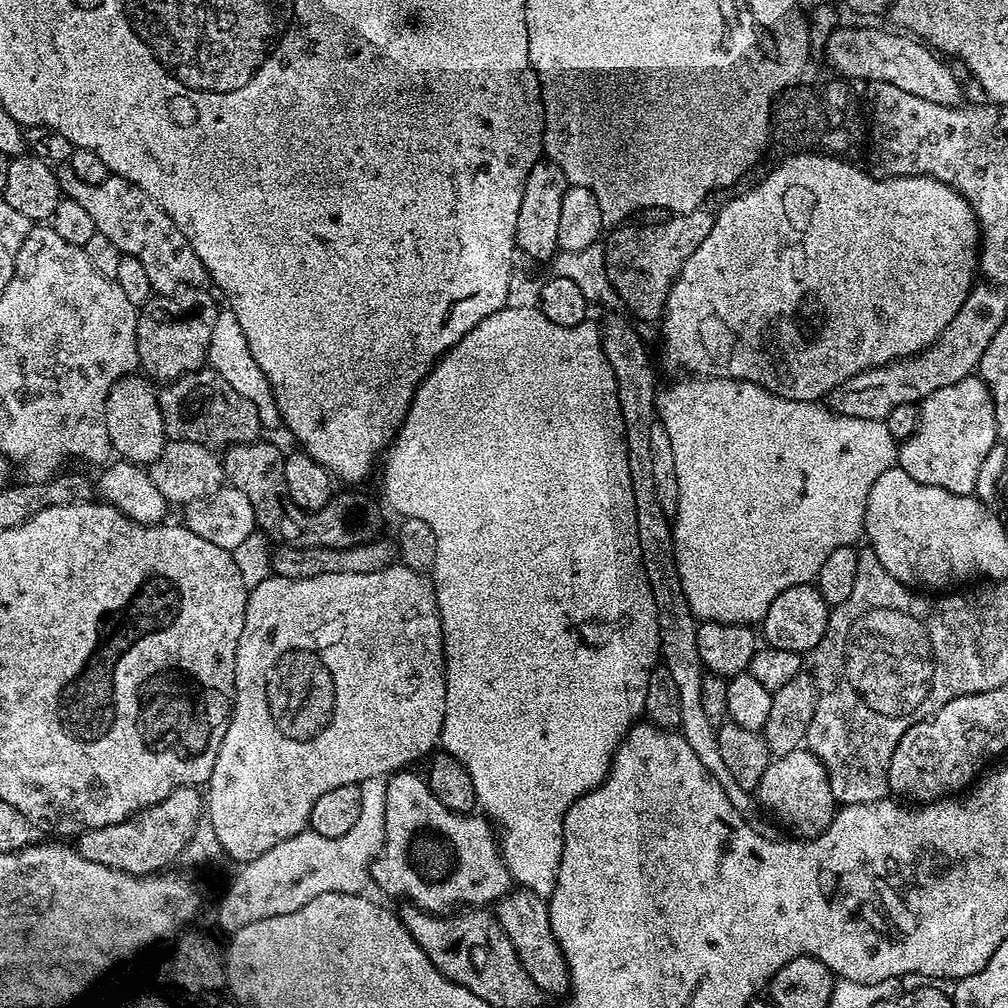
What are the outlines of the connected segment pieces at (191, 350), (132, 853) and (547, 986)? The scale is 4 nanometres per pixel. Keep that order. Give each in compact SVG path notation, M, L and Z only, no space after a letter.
M185 286L175 292L154 294L138 309L136 349L140 368L153 381L176 380L188 372L198 372L205 367L210 334L214 334L214 322L221 311L216 305L217 297L213 296L204 288Z
M175 788L162 802L149 808L143 808L134 816L128 816L122 822L110 826L90 828L79 833L78 851L90 862L98 862L107 868L117 868L136 875L156 874L167 869L171 860L180 860L184 847L194 838L194 830L205 815L206 800L201 789Z
M520 886L496 901L494 915L502 930L510 938L522 966L526 966L526 972L534 978L534 982L538 982L545 997L567 997L574 976L570 971L569 957L560 949L552 933L547 899L539 892L531 892L529 888Z

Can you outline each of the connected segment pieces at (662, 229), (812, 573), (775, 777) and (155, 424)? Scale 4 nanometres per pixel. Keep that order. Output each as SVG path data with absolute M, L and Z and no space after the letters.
M703 207L692 212L669 215L661 224L625 222L613 227L603 241L606 254L606 274L620 296L620 304L628 307L640 322L659 321L664 314L670 290L682 266L702 246L706 234L716 221L715 215Z
M713 376L684 378L681 384L669 390L665 400L663 397L662 423L666 434L670 434L670 446L674 446L674 466L678 470L678 510L672 526L678 574L692 612L700 622L759 625L766 618L766 610L770 610L770 602L774 602L782 590L813 583L822 570L822 562L826 562L834 550L855 545L855 540L861 539L870 486L874 486L876 479L898 460L898 441L890 434L885 421L841 416L831 407L814 400L787 400L749 380L727 380Z
M798 747L790 754L775 757L768 764L756 791L756 800L761 807L766 806L780 820L781 824L791 831L789 833L793 837L812 839L820 836L829 828L838 810L829 778L830 775L828 775L824 763L807 748Z
M143 375L123 376L117 384L113 384L106 402L106 430L112 452L130 464L151 465L153 460L160 457L166 443L162 414L156 401L157 389L151 386Z

